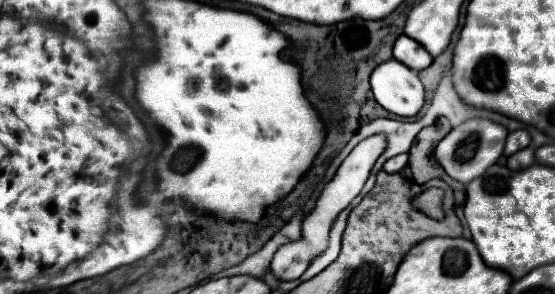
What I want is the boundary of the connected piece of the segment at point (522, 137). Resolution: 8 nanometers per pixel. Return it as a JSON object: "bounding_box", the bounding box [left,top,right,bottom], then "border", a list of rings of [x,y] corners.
{"bounding_box":[505,130,531,156],"border":[[[515,130],[509,134],[507,138],[507,144],[505,144],[505,156],[511,156],[513,152],[521,150],[521,148],[527,148],[531,144],[531,136],[527,130]]]}

